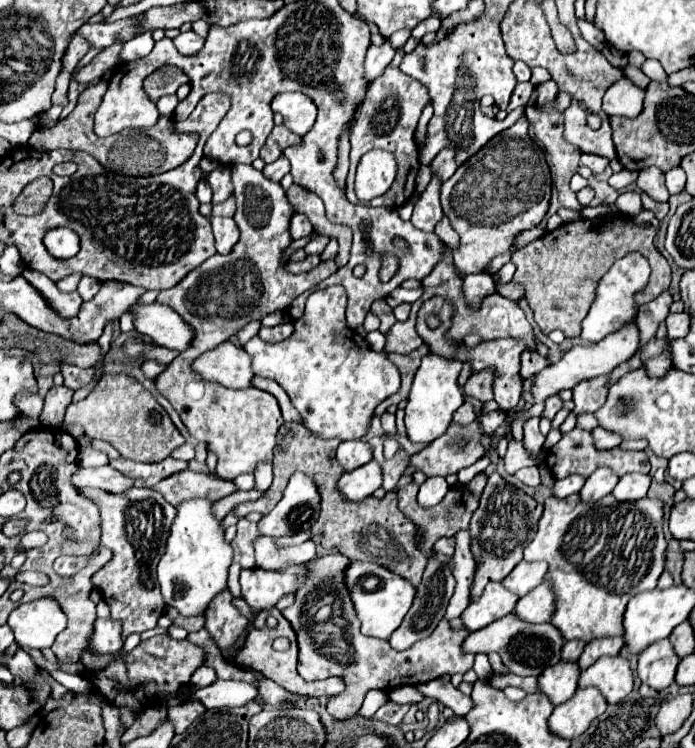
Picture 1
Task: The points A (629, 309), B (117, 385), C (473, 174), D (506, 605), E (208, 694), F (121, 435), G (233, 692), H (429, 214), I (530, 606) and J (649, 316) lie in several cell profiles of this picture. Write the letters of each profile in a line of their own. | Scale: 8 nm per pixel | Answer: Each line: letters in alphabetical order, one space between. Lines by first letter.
A
B F
C
D
E G
H
I
J

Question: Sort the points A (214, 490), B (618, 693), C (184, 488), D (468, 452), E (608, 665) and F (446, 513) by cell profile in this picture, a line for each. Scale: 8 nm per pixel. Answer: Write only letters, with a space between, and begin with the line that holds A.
A C
B E
D
F

